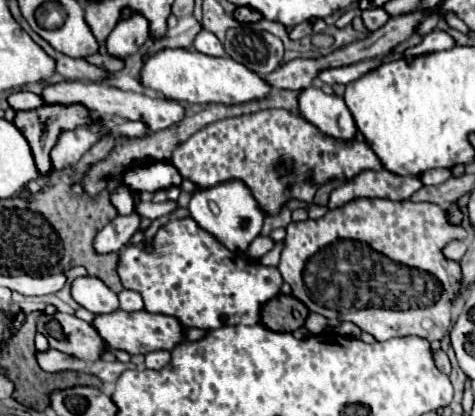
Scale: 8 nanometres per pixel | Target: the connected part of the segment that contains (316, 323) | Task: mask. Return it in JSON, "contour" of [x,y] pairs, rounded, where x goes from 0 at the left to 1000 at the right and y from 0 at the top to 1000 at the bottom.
{"contour":[[[653,752],[644,767],[642,786],[653,805],[669,805],[686,798],[688,767],[667,752]]]}

